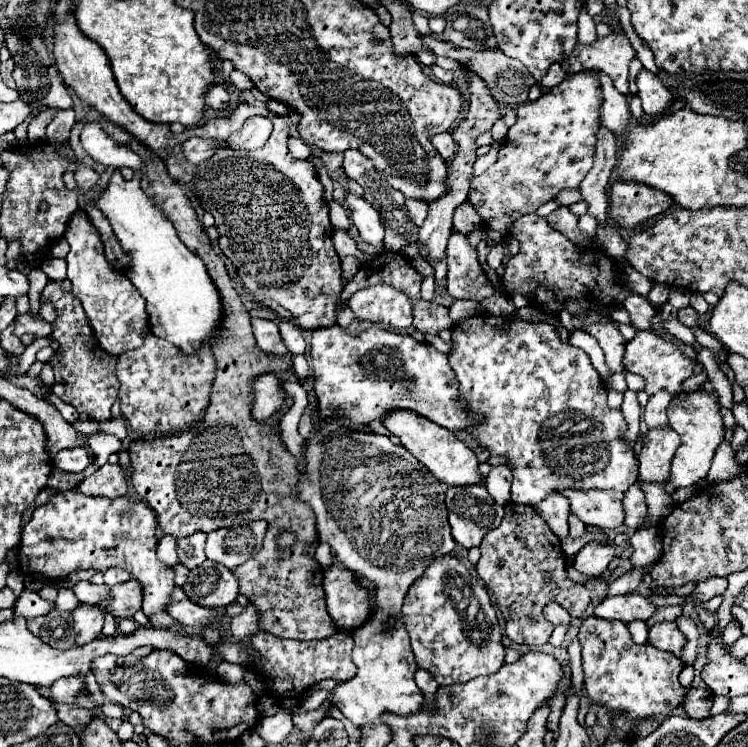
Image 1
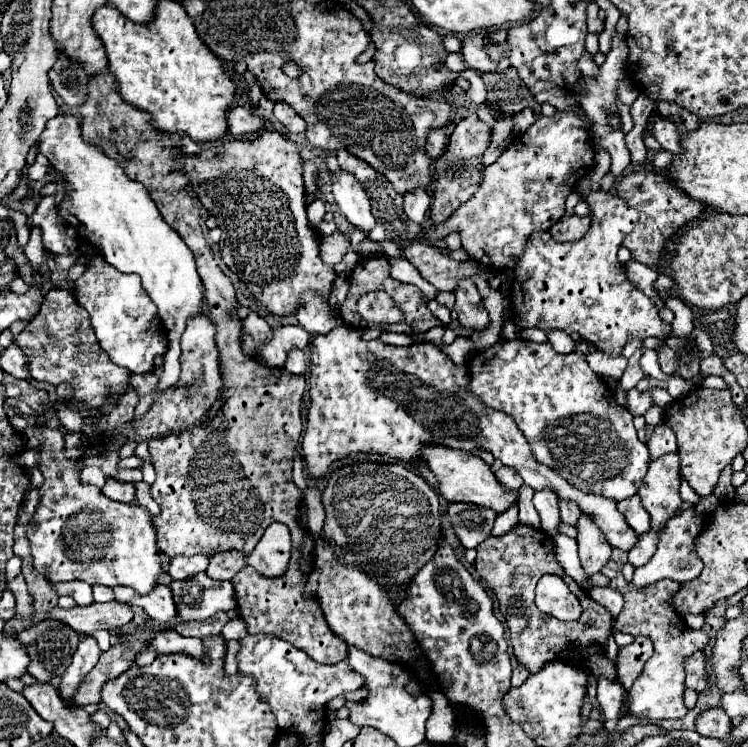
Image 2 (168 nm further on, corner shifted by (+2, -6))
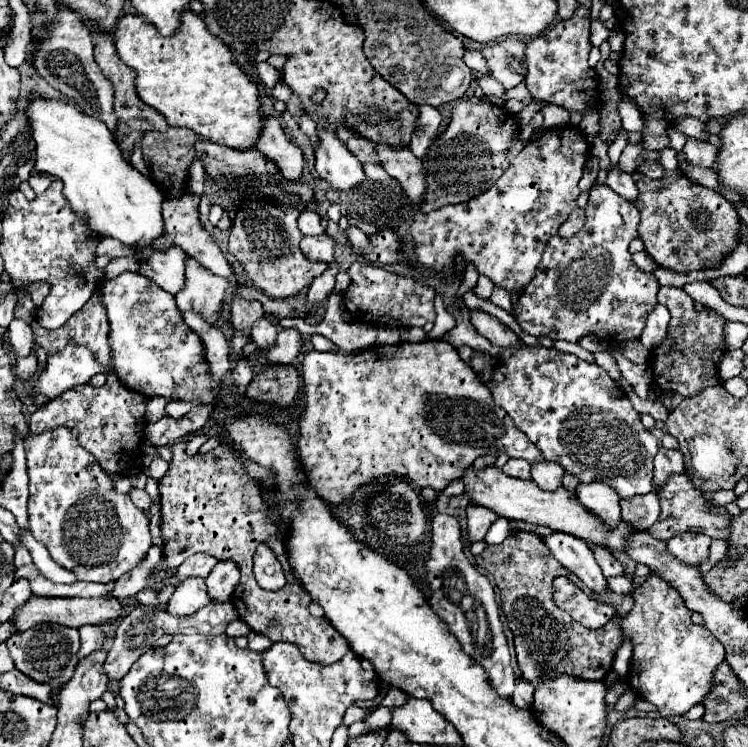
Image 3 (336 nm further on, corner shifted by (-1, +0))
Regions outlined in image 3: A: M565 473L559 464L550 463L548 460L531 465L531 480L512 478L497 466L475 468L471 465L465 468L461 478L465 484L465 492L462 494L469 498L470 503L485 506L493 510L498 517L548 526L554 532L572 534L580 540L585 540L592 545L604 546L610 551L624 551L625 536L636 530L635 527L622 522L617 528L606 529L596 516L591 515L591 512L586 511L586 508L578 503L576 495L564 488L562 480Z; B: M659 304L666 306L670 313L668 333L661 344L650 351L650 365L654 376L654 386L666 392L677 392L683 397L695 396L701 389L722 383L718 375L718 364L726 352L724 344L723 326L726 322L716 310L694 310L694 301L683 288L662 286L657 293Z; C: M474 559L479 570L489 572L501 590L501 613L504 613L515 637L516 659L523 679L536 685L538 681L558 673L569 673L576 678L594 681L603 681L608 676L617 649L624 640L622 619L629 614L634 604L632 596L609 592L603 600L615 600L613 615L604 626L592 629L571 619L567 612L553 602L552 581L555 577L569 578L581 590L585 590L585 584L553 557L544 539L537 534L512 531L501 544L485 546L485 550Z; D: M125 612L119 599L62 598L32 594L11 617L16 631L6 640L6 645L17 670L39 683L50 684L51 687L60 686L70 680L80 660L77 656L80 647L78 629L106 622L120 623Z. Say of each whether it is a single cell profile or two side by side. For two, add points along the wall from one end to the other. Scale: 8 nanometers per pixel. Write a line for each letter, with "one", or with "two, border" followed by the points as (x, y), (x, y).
A: two, border (532, 479), (539, 487), (548, 491), (554, 491), (561, 485)
B: one
C: one
D: two, border (77, 629), (56, 622), (44, 622), (38, 623), (26, 630), (16, 631)

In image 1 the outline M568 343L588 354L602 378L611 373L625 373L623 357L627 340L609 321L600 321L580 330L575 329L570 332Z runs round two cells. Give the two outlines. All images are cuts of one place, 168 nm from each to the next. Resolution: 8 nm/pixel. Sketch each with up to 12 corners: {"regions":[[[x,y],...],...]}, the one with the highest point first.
{"regions":[[[609,321],[588,325],[610,373],[625,373],[627,340]],[[584,329],[570,332],[568,343],[584,350],[602,378],[611,374],[604,352]]]}

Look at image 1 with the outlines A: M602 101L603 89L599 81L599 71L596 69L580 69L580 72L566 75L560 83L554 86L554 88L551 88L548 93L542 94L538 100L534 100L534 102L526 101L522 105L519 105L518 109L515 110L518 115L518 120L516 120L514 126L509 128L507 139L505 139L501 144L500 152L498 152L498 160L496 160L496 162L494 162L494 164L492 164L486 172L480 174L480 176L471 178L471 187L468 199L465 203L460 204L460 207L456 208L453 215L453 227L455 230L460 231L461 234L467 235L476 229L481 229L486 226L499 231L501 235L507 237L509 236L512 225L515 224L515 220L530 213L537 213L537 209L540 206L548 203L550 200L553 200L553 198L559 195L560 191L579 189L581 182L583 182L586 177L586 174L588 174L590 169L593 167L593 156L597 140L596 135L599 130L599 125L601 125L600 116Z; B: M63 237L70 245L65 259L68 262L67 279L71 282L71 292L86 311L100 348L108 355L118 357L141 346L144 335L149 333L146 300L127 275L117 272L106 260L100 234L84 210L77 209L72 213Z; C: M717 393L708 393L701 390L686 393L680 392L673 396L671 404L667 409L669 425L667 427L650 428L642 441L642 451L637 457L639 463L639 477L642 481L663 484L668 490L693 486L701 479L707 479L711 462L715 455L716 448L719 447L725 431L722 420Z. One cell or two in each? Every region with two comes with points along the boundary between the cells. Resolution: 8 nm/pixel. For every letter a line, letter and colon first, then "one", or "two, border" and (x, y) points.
A: two, border (468, 199), (477, 212), (484, 225)
B: one
C: two, border (668, 425), (679, 436), (680, 442), (671, 458), (668, 477), (664, 481), (665, 484)

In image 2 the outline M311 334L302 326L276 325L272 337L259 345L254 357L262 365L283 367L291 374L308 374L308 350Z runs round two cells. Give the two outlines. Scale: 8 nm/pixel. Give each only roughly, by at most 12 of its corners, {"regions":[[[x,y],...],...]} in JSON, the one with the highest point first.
{"regions":[[[276,325],[254,357],[283,367],[292,349],[308,350],[311,334],[302,326]],[[290,350],[283,368],[291,374],[308,374],[308,352]]]}

